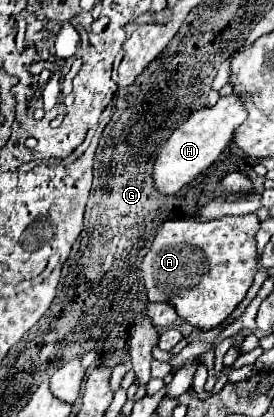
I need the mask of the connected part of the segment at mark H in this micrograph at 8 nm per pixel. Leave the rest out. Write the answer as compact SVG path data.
M235 92L225 98L219 98L219 102L213 108L201 108L195 114L191 114L189 120L169 136L167 144L161 148L161 152L153 162L151 176L153 176L155 190L163 196L173 196L177 194L177 188L191 184L221 156L225 146L233 138L233 130L239 124L243 124L245 118L247 118L245 106L241 104Z

